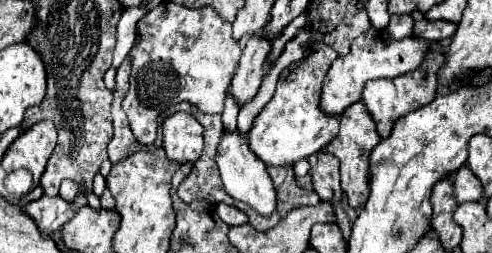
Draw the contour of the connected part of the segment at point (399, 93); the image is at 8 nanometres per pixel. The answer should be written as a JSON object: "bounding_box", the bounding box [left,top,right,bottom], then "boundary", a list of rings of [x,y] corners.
{"bounding_box":[361,41,445,139],"boundary":[[[431,41],[431,49],[427,53],[427,57],[423,59],[423,63],[413,71],[413,73],[407,73],[407,75],[401,75],[401,77],[393,77],[393,79],[375,79],[375,81],[369,81],[363,89],[363,97],[361,97],[361,103],[365,105],[365,109],[369,111],[371,119],[375,121],[377,125],[377,133],[381,139],[389,137],[393,125],[407,113],[427,105],[429,101],[435,99],[435,91],[437,91],[437,71],[439,67],[443,65],[445,57],[441,53],[441,47],[437,41]]]}

